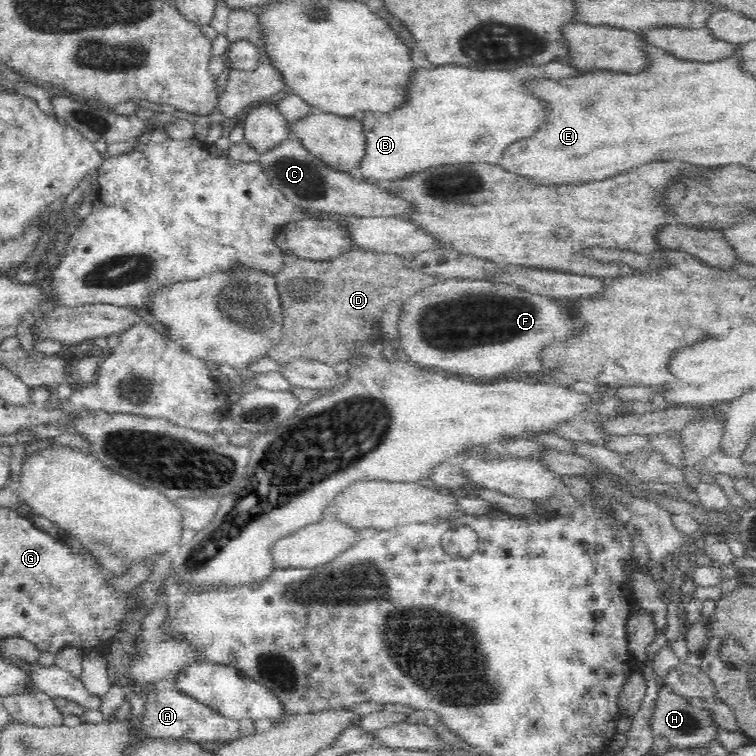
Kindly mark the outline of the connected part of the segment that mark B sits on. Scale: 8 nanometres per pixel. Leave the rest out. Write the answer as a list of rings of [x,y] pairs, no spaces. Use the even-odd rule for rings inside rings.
[[[546,64],[546,66],[522,66],[516,70],[478,70],[464,66],[438,66],[434,70],[414,70],[409,90],[409,98],[404,106],[390,114],[365,114],[363,134],[365,134],[365,155],[358,166],[365,178],[371,182],[382,184],[401,181],[404,176],[427,171],[434,166],[442,166],[442,162],[494,162],[502,158],[502,148],[510,146],[514,138],[522,138],[522,134],[530,134],[534,126],[538,126],[538,118],[542,118],[542,102],[538,98],[530,98],[530,94],[522,94],[522,86],[518,86],[518,78],[526,78],[526,74],[570,74],[576,70],[574,66],[564,64]]]

